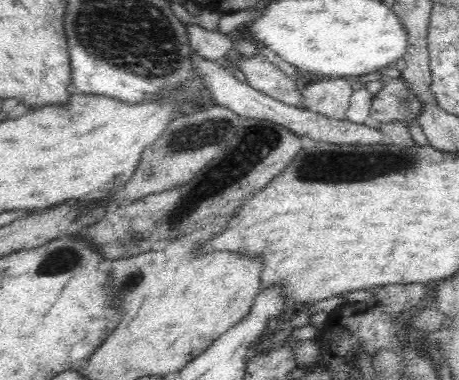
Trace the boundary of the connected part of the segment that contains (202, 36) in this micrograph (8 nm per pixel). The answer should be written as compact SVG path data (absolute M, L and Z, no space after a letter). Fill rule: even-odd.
M188 23L186 31L188 32L188 41L192 49L202 58L211 61L224 61L229 53L234 51L234 42L219 30L209 31L197 23Z

